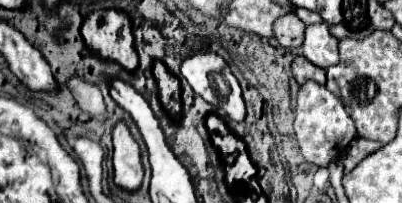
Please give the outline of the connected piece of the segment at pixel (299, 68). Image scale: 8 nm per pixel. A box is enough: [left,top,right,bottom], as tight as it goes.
[293,55,325,85]

